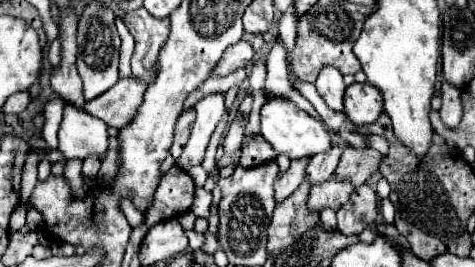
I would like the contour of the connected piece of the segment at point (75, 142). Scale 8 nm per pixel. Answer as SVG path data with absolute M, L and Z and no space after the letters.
M66 105L58 141L66 159L84 161L86 157L96 155L102 161L108 151L108 127L74 105Z

